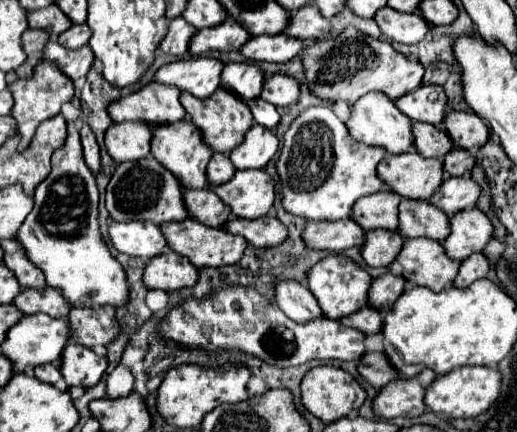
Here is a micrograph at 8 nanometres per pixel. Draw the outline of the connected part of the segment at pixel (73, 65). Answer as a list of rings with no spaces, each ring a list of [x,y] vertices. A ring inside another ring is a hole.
[[[48,40],[44,46],[42,60],[54,62],[68,78],[82,80],[92,66],[94,54],[92,54],[90,46],[82,46],[78,50],[66,50],[56,40]]]

